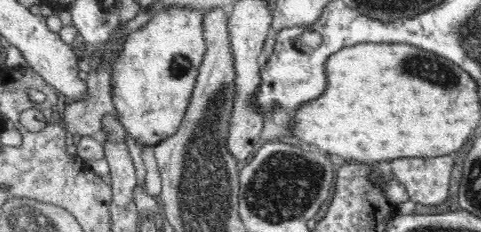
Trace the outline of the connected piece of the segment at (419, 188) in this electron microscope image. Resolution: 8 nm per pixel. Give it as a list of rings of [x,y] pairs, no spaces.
[[[454,156],[398,158],[388,162],[386,168],[408,188],[412,202],[440,206],[442,200],[448,200]]]

